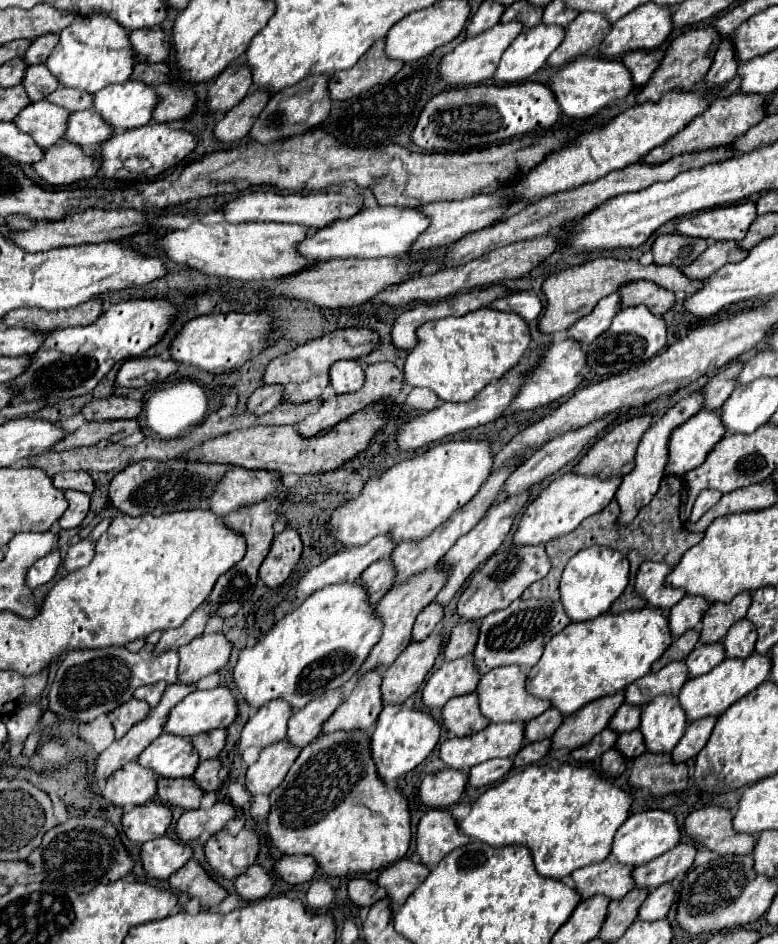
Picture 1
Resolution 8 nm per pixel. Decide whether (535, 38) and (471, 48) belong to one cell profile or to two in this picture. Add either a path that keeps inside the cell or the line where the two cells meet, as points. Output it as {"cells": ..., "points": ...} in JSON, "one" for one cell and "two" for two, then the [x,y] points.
{"cells":"two","points":[[492,82],[505,50],[525,30]]}

